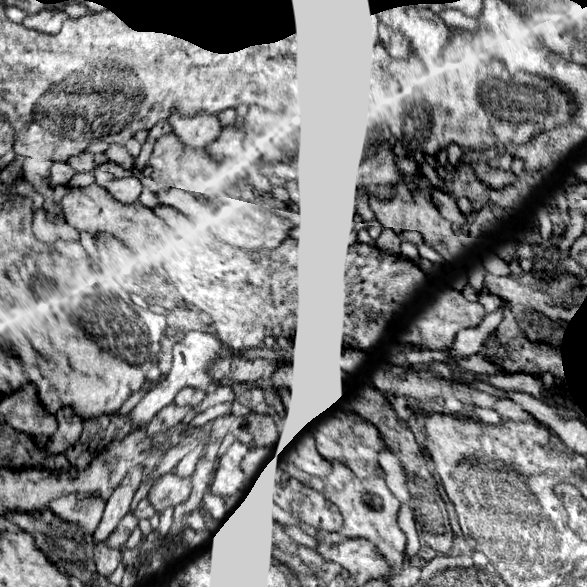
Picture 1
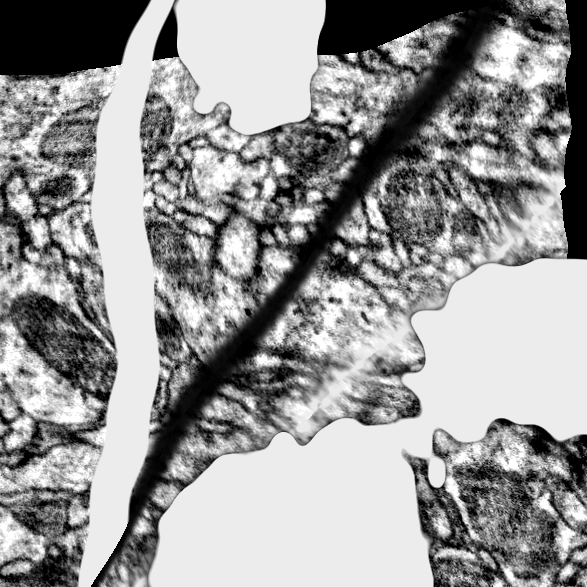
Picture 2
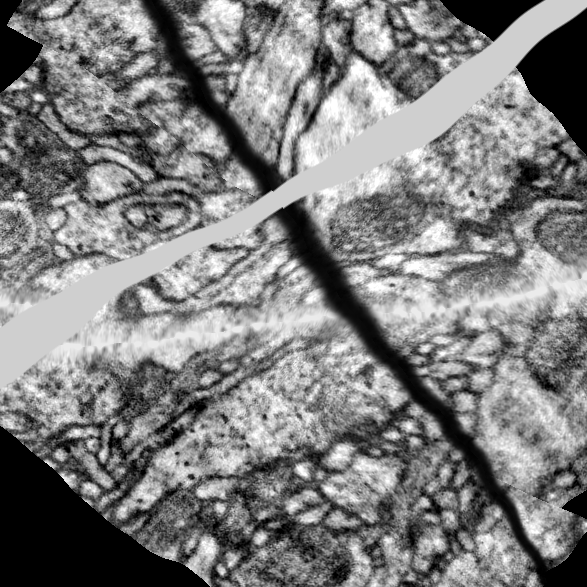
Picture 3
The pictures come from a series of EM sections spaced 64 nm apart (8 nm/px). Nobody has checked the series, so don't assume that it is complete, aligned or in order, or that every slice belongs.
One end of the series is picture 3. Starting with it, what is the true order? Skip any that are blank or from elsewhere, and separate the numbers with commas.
3, 2, 1

